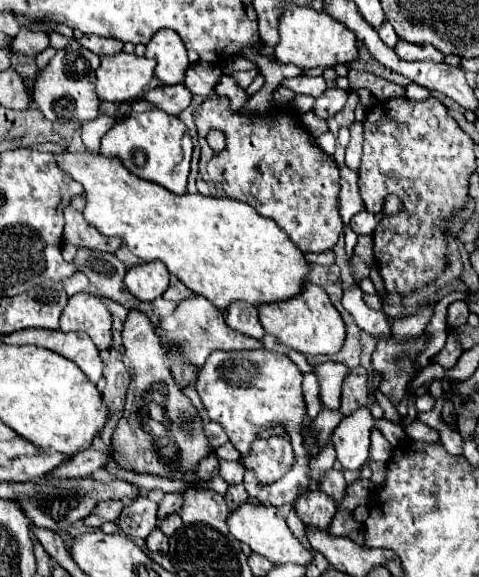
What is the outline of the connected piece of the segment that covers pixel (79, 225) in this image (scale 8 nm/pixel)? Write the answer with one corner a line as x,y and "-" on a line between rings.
82,195
72,197
70,205
64,211
64,217
66,217
64,241
72,243
76,247
88,247
94,251
114,253
122,245
120,237
104,237
98,229
88,225
82,211
84,211
84,197

